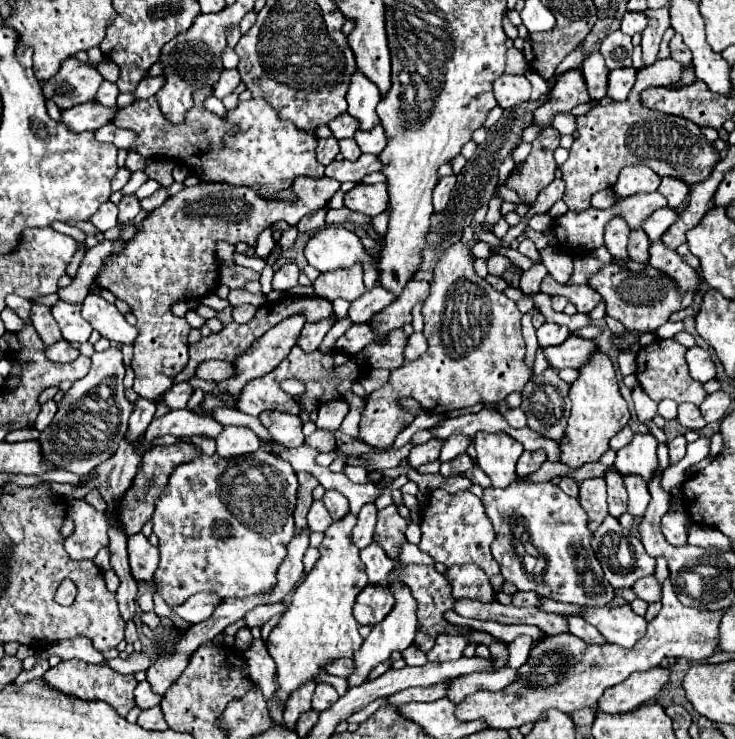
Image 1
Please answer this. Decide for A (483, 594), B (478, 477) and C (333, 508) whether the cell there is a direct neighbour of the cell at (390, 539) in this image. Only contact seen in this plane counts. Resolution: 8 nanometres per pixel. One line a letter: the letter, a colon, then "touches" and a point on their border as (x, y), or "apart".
A: apart
B: apart
C: apart

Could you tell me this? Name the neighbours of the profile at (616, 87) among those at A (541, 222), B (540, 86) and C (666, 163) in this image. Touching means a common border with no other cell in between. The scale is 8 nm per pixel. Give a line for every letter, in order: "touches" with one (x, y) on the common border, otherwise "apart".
A: apart
B: apart
C: touches (629, 91)

